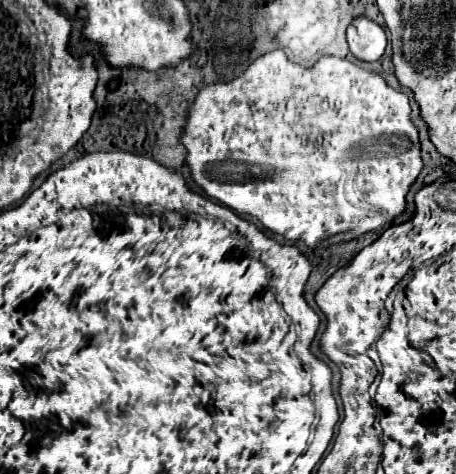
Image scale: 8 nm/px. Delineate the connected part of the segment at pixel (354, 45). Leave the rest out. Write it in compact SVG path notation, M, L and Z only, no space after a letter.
M356 18L348 26L346 38L348 38L348 46L354 58L362 62L376 62L384 54L386 34L376 22L368 18Z

